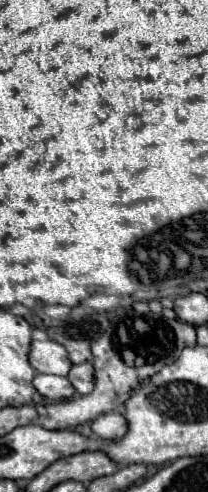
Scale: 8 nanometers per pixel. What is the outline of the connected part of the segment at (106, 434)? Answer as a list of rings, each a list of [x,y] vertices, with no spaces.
[[[119,412],[115,414],[103,414],[99,416],[93,424],[91,424],[91,430],[103,438],[103,440],[121,440],[127,432],[129,432],[129,424],[127,424],[127,418]]]

